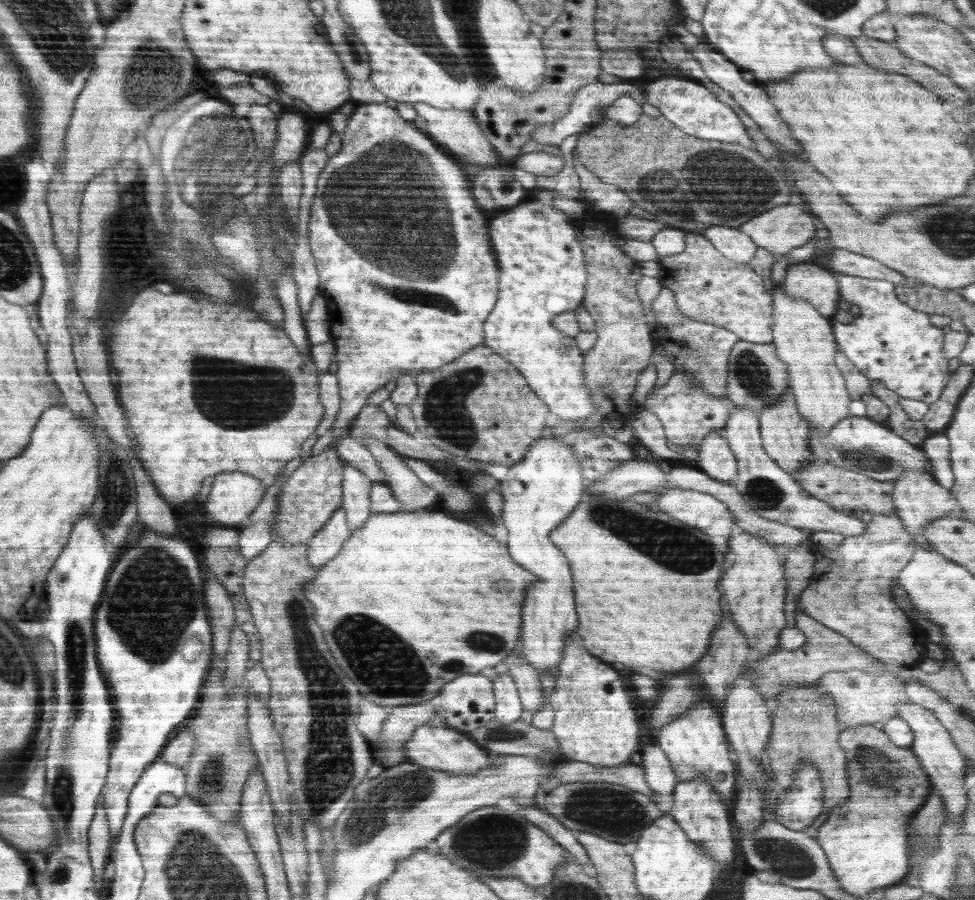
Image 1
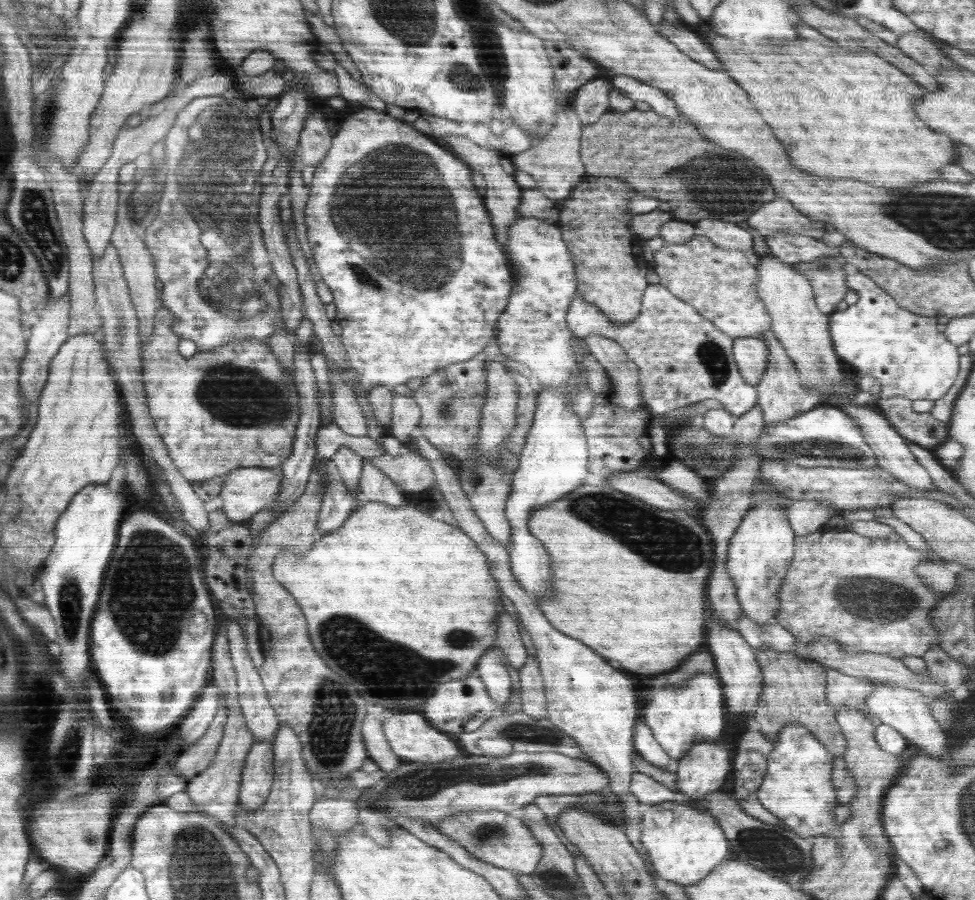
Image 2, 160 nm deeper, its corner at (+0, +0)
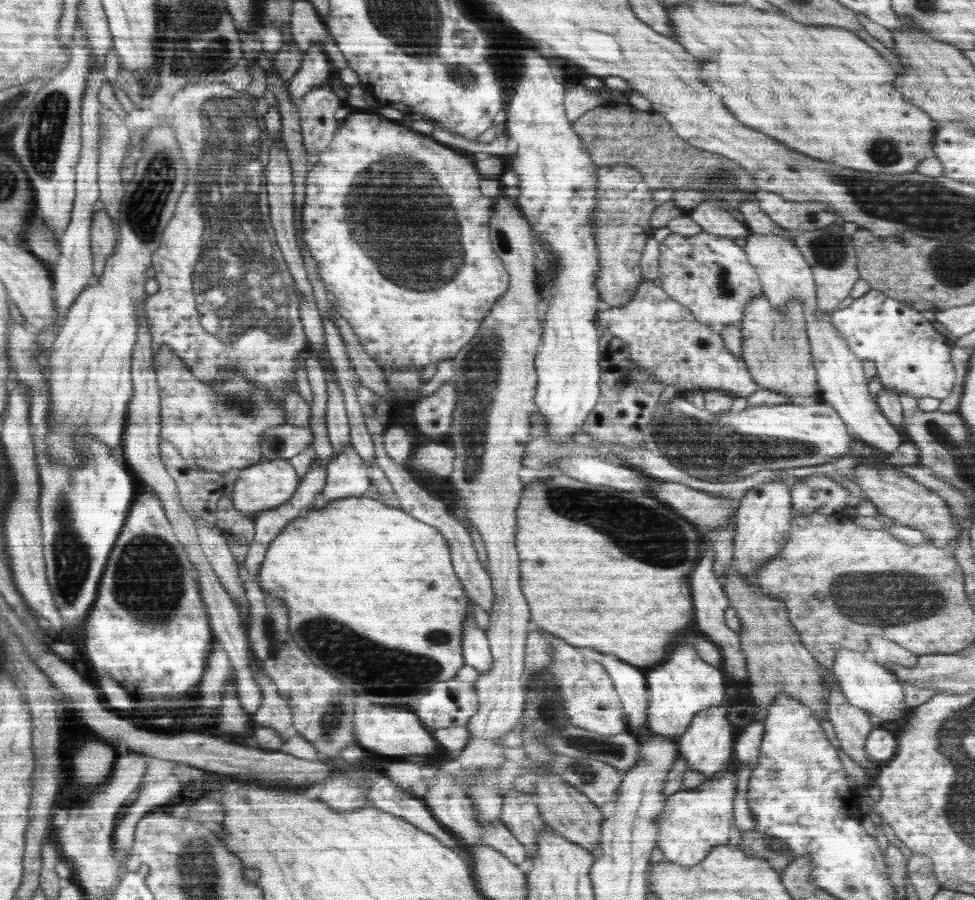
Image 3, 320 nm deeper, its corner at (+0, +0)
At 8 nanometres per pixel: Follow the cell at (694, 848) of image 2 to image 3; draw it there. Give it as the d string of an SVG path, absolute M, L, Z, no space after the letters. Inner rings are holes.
M729 766L693 789L680 789L668 796L667 805L657 817L658 856L682 866L697 865L713 846L728 844L728 834L734 820L734 797L737 774Z

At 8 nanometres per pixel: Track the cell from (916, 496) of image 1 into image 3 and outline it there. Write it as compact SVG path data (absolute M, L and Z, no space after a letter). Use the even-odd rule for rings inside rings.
M806 306L803 314L817 374L817 386L821 390L821 400L832 405L832 408L838 413L850 432L858 437L858 440L888 456L894 454L903 442L900 439L900 433L882 414L875 398L870 396L867 378L863 371L863 361L850 350L846 339L834 326L833 311L818 311L815 314L810 307Z

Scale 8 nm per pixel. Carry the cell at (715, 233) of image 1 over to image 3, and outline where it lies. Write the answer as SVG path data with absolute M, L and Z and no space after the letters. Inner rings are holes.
M709 201L701 202L690 210L689 217L702 227L703 231L721 236L722 238L746 238L750 230L745 223L738 221L732 213L725 211L722 206Z

